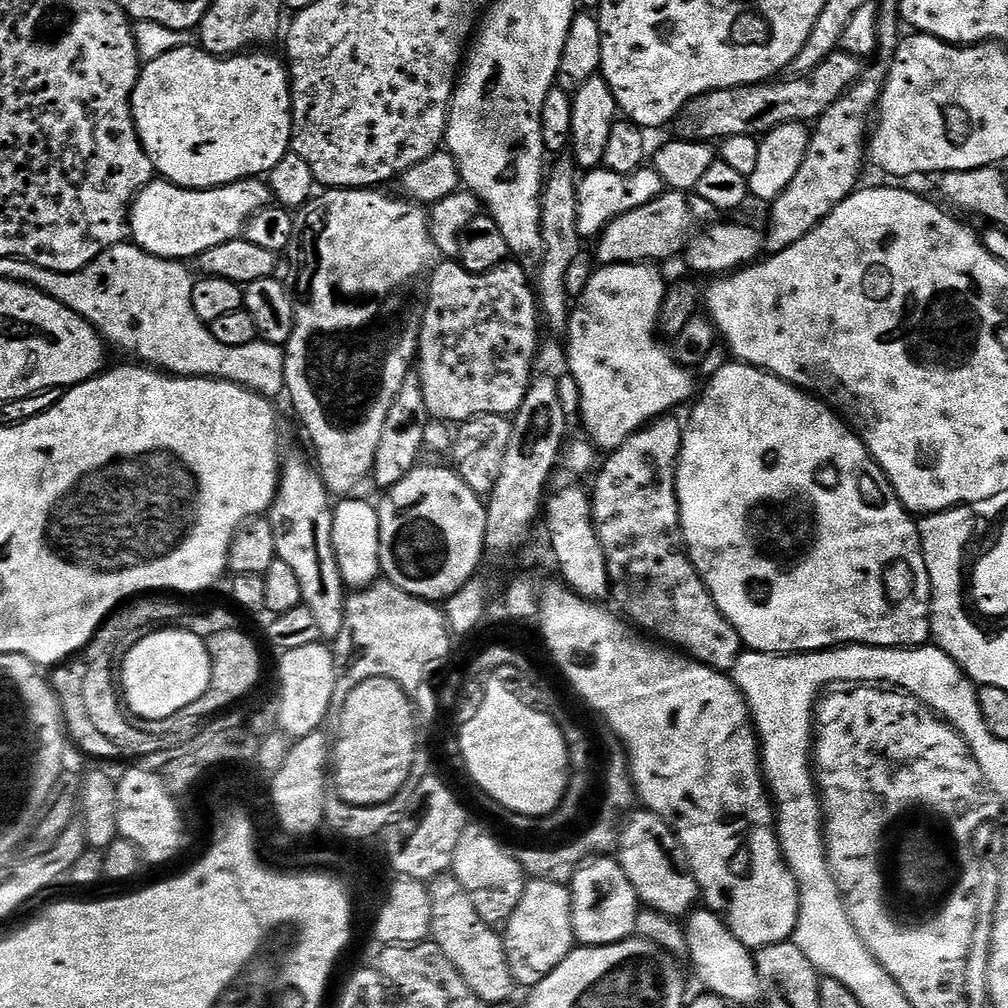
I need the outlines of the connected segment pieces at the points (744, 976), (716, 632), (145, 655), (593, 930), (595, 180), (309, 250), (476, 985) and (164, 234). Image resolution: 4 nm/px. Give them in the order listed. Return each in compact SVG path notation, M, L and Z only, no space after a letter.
M707 906L697 907L687 917L684 933L688 943L687 959L692 960L692 968L696 971L697 978L708 987L705 989L711 995L721 996L732 1006L761 1003L760 979L753 949L734 938L722 917Z
M669 414L653 420L626 438L626 442L622 442L622 446L607 457L608 461L599 465L595 473L596 485L590 488L592 525L596 527L600 545L606 554L610 596L613 601L616 599L620 603L621 610L625 612L621 613L637 629L645 633L653 632L661 636L656 638L699 660L707 668L727 673L742 651L740 635L718 610L703 576L696 571L686 551L676 497L676 463L680 461L684 430L681 421L676 421L674 417Z
M164 626L148 633L124 656L123 699L132 700L132 712L136 716L179 716L190 702L198 702L206 694L206 686L210 686L212 659L208 645L205 637L196 636L183 626Z
M593 858L581 864L570 881L572 925L576 944L597 948L629 939L636 931L636 916L642 910L630 878L622 870L619 859Z
M650 166L635 168L628 174L618 174L606 167L585 171L577 183L577 232L581 238L599 237L603 227L613 216L621 212L638 210L638 206L646 206L646 202L654 202L654 198L664 195L666 189L662 177Z
M329 188L321 191L320 193L313 195L312 199L299 209L298 216L304 219L304 236L309 240L309 244L304 248L304 269L301 270L300 276L304 279L304 289L301 290L300 296L298 292L298 303L296 304L296 317L294 318L294 330L290 334L287 345L284 348L284 361L286 362L286 378L284 379L284 386L286 389L286 396L292 399L292 408L300 415L300 420L304 423L304 428L308 431L308 436L312 439L312 448L316 451L315 463L318 465L318 471L324 485L328 487L329 493L336 494L336 492L344 492L340 494L352 494L356 488L356 483L359 480L367 481L372 474L372 467L374 466L374 454L378 450L378 441L382 435L382 425L386 423L386 414L390 411L390 402L394 402L394 394L398 394L399 388L402 387L402 382L406 378L408 372L413 371L414 361L418 356L418 349L420 346L420 323L424 317L424 302L426 299L426 293L428 290L428 281L432 275L432 269L436 267L438 263L438 253L436 251L436 243L432 240L432 235L428 229L429 213L425 211L421 205L407 199L401 198L399 195L387 196L384 190L377 190L376 188Z
M451 874L436 876L427 881L428 897L430 898L430 937L454 962L458 974L474 990L481 1005L504 1004L512 996L514 981L510 974L510 962L506 958L503 935L493 925L482 922L478 910L474 910L474 902L470 902L470 894L462 890L462 882Z
M153 178L140 191L130 205L128 227L131 243L142 250L167 260L191 261L198 258L206 250L214 246L222 246L222 242L241 239L246 222L258 210L267 208L273 203L272 189L260 178L238 180L233 184L223 184L220 188L179 188L177 184L163 178Z

